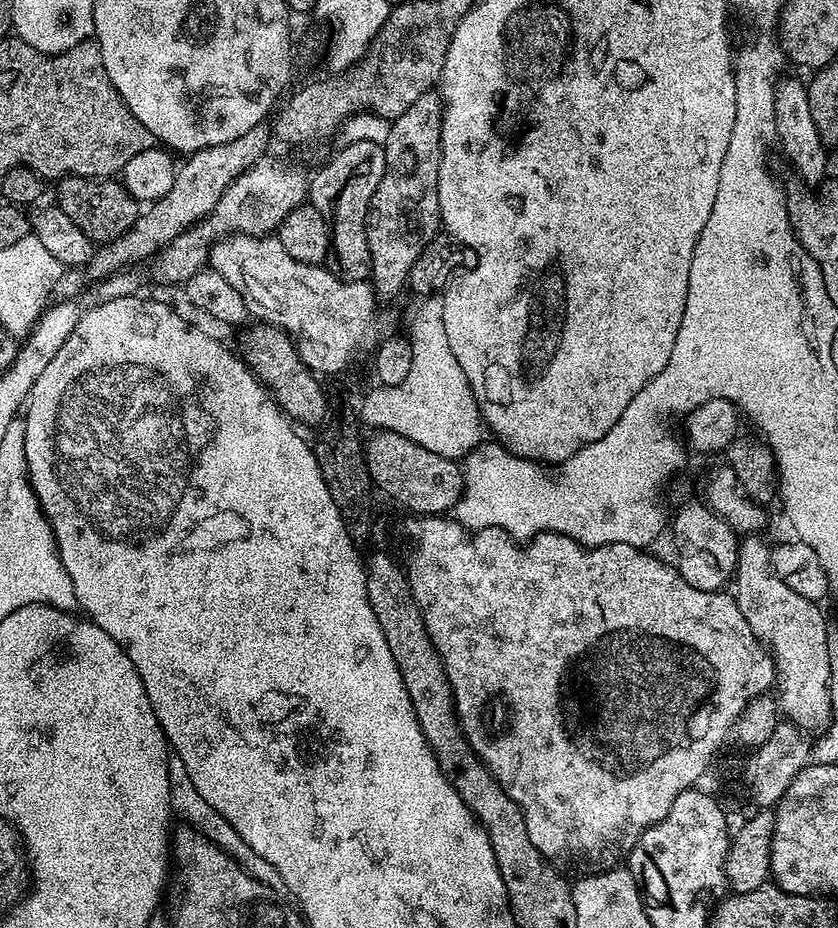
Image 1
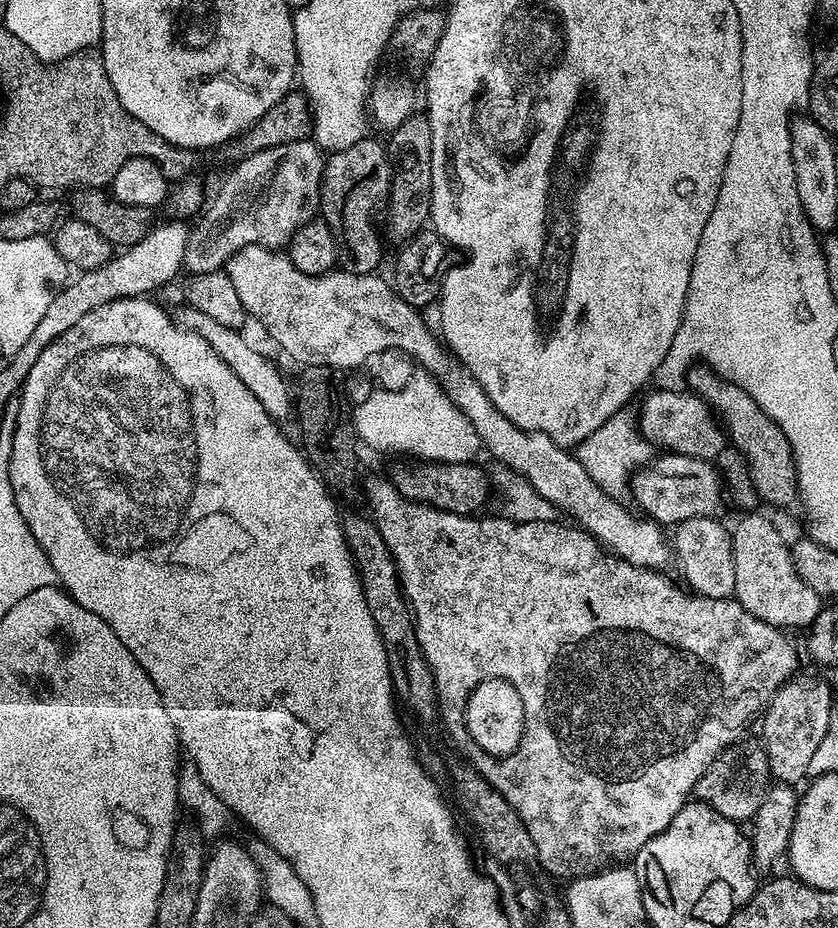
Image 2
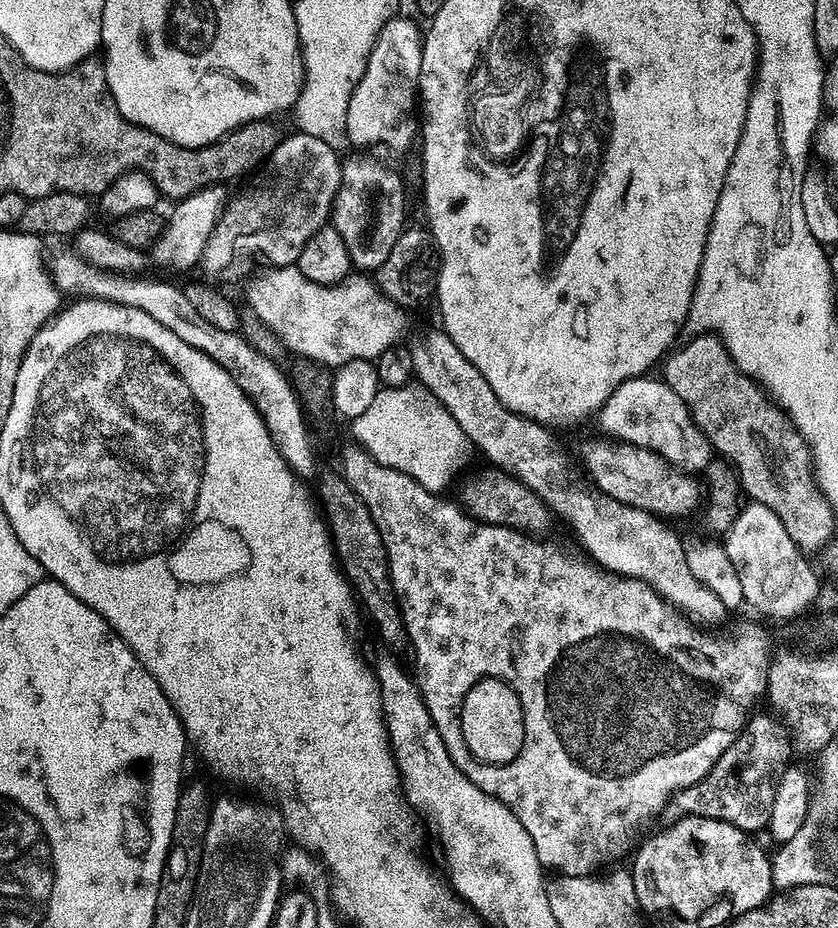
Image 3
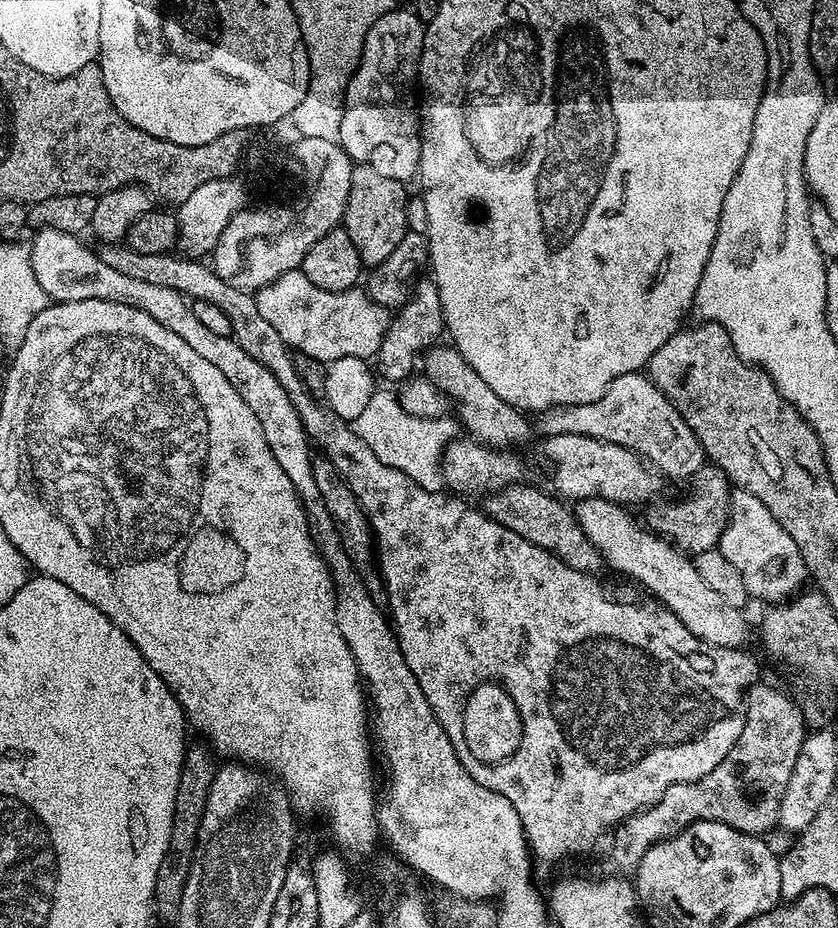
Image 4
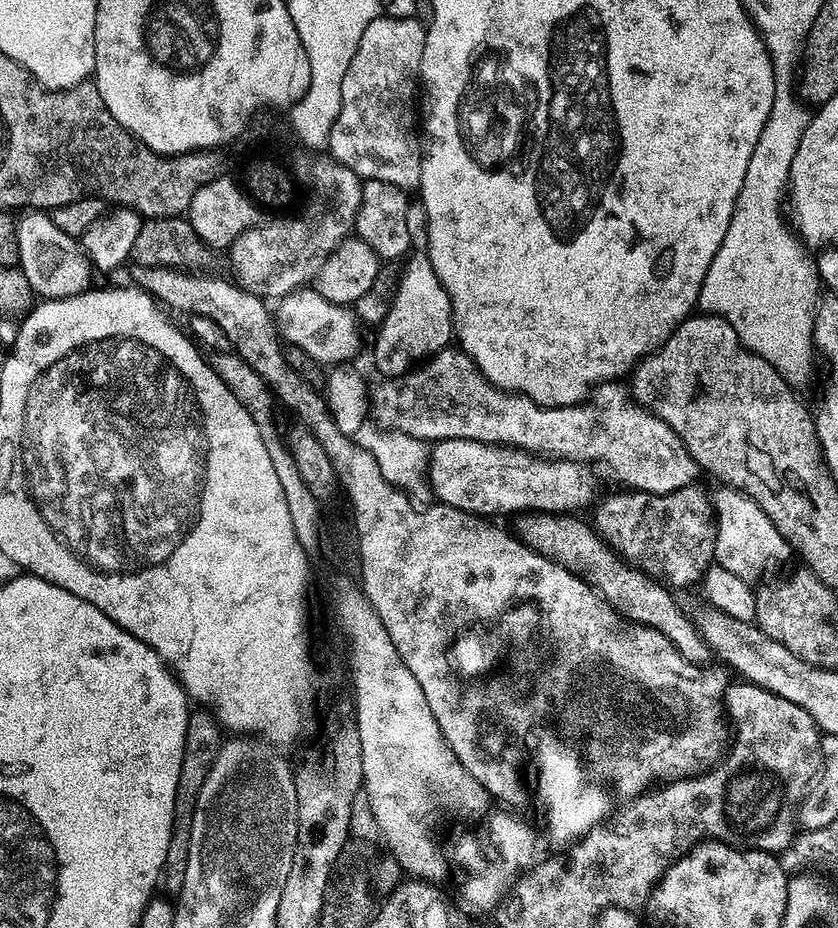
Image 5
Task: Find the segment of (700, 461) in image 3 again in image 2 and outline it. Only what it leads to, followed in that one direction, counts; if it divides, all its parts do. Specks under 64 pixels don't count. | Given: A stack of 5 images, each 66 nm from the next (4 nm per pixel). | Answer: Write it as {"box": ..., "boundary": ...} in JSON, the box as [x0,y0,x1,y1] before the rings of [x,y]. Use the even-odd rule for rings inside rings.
{"box":[638,391,726,461],"boundary":[[[655,391],[645,398],[638,411],[638,427],[648,443],[668,454],[715,461],[726,446],[726,433],[716,413],[699,396],[687,391]]]}

